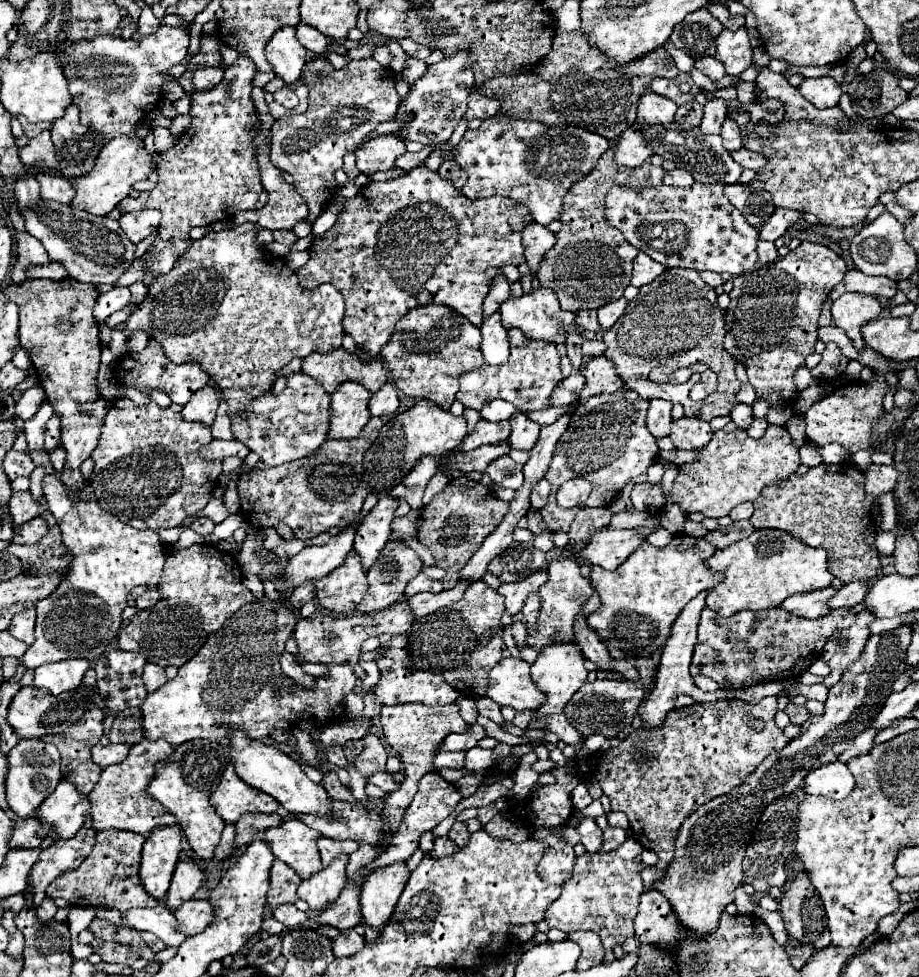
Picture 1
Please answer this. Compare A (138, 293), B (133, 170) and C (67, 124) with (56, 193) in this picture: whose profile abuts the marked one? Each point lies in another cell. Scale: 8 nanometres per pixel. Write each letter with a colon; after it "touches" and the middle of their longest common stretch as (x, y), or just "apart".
A: apart
B: touches (73, 192)
C: touches (64, 176)

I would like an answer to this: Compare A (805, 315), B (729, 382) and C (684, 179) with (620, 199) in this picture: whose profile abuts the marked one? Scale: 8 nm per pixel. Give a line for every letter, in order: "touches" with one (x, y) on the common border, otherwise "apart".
A: touches (747, 272)
B: touches (684, 268)
C: touches (678, 186)

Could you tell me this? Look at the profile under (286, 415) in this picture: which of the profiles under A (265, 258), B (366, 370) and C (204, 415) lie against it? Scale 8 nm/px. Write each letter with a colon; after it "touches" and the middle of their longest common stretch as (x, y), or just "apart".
A: touches (250, 403)
B: touches (317, 381)
C: apart

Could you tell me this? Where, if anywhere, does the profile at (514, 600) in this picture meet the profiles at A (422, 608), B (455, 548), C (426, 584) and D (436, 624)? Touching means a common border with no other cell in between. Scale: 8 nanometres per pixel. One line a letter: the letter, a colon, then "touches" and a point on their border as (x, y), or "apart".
A: apart
B: apart
C: apart
D: touches (503, 600)

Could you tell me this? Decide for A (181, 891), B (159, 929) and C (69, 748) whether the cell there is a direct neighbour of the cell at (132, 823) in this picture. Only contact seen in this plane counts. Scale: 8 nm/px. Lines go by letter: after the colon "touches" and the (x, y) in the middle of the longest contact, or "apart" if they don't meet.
A: apart
B: apart
C: touches (96, 781)

